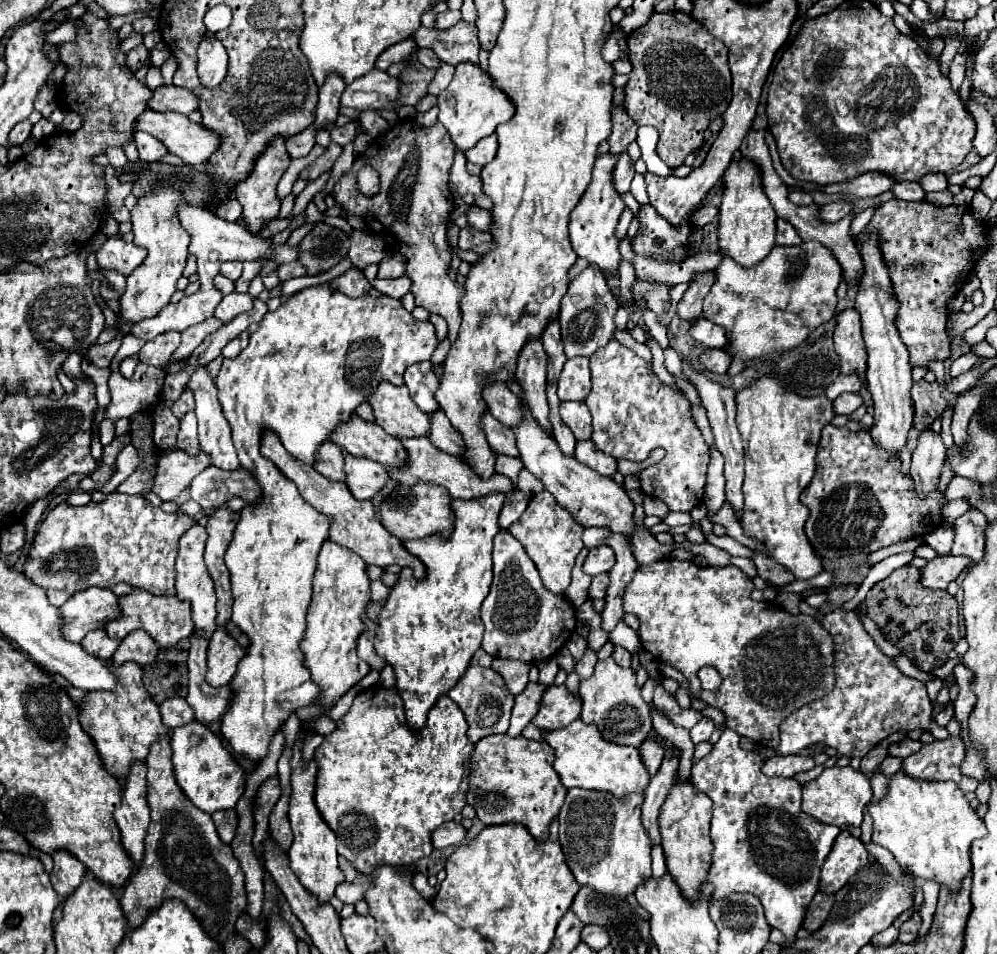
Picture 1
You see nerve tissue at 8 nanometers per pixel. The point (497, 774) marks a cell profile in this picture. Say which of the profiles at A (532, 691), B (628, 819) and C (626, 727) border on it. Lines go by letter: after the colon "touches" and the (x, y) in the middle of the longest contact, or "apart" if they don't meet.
A: touches (512, 736)
B: touches (562, 804)
C: apart

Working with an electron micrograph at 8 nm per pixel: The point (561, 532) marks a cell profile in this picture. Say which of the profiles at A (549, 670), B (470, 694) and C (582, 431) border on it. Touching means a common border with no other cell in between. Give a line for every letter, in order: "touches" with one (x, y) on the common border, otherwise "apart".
A: apart
B: apart
C: apart

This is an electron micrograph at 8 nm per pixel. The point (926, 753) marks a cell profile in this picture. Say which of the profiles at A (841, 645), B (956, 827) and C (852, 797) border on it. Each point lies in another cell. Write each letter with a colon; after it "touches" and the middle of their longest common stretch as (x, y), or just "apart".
A: touches (943, 739)
B: touches (933, 780)
C: apart

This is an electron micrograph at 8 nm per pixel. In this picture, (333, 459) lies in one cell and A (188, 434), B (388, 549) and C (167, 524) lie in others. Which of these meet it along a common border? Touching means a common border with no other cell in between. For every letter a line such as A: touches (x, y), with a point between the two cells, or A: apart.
A: apart
B: touches (326, 477)
C: apart

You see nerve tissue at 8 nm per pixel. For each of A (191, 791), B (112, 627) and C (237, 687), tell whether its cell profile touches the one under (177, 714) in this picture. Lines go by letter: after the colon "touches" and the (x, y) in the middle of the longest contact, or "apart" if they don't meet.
A: touches (182, 725)
B: apart
C: apart

